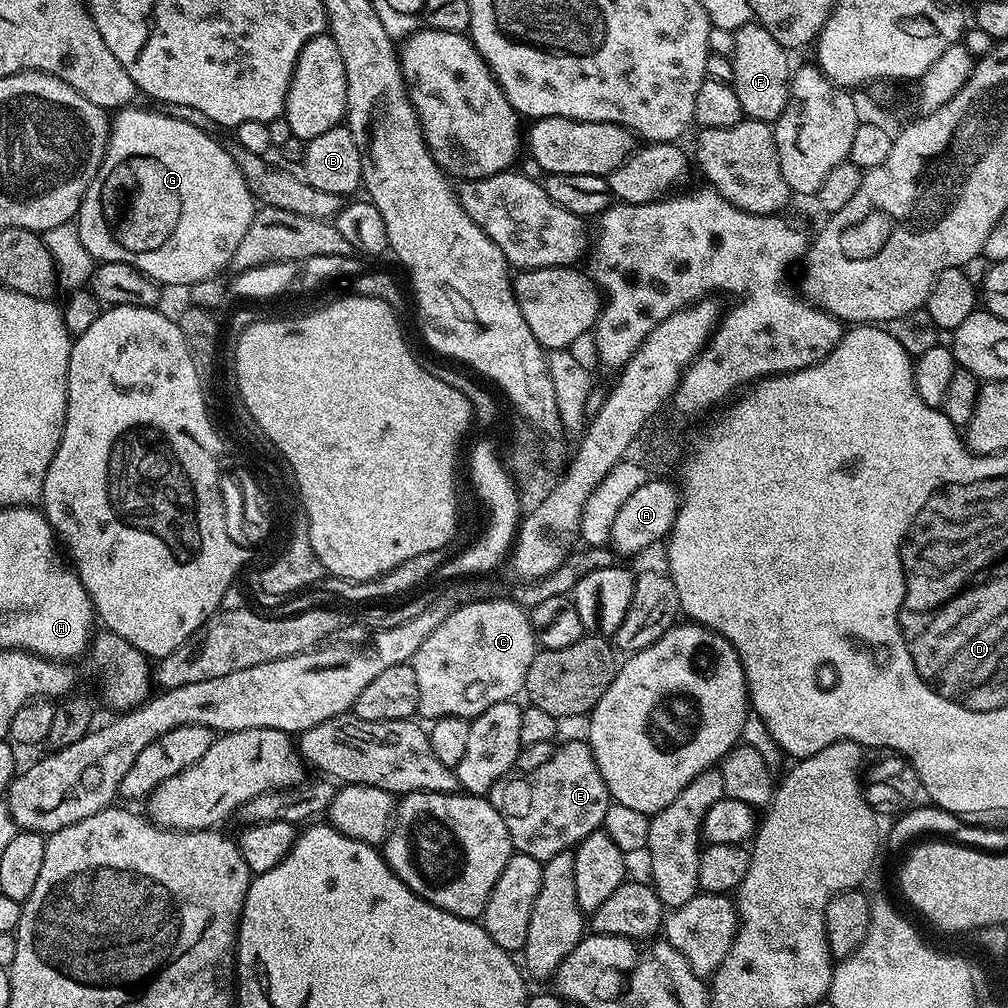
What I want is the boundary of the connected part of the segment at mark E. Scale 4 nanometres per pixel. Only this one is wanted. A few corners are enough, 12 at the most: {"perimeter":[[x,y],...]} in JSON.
{"perimeter":[[561,743],[486,799],[541,862],[597,831],[610,803],[592,747]]}

